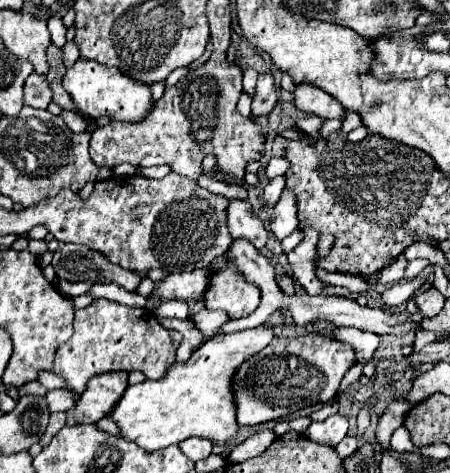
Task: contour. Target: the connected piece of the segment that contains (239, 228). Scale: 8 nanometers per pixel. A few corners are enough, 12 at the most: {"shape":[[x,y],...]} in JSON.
{"shape":[[230,201],[228,229],[258,251],[268,231],[248,201]]}

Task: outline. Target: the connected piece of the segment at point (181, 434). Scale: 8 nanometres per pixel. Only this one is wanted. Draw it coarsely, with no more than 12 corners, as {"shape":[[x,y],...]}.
{"shape":[[220,333],[110,415],[146,451],[240,427],[234,373],[276,333]]}

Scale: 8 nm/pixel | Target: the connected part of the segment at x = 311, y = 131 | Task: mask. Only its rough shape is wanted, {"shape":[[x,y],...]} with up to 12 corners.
{"shape":[[316,115],[298,119],[294,127],[308,135],[316,135],[322,119]]}

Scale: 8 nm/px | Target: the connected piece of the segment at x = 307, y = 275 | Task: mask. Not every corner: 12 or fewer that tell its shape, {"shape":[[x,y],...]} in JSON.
{"shape":[[302,225],[304,239],[288,253],[294,279],[308,295],[326,295],[314,275],[318,231]]}

